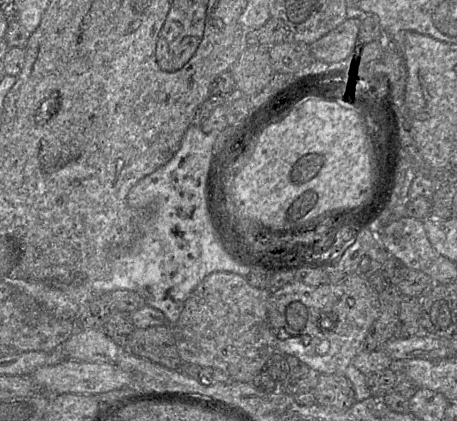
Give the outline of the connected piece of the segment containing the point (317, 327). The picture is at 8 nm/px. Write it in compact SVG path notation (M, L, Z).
M352 273L337 283L307 285L293 280L276 291L267 300L267 318L275 337L275 350L285 356L295 356L306 364L312 373L344 374L346 368L362 349L364 339L379 316L379 294L358 273Z

